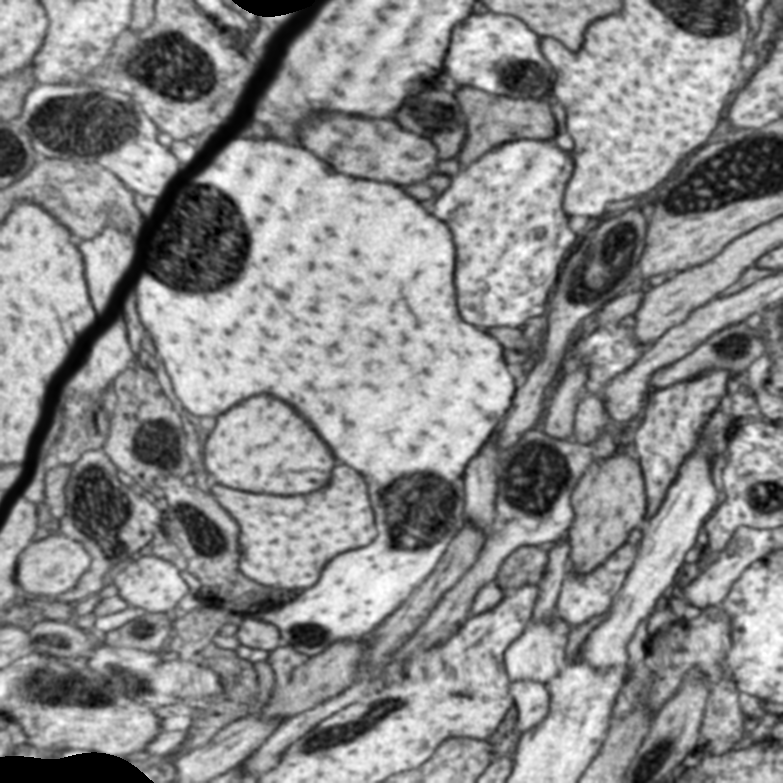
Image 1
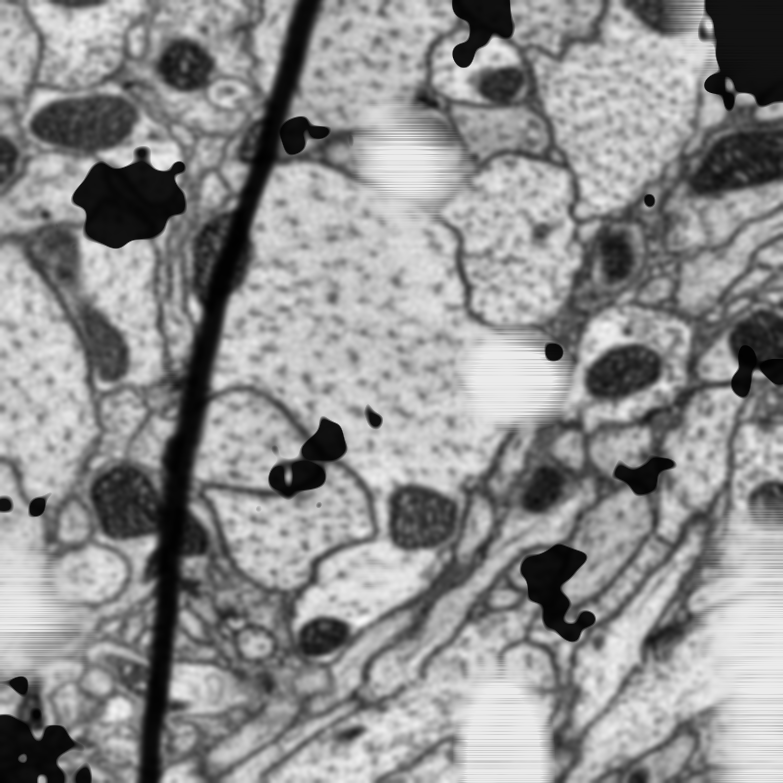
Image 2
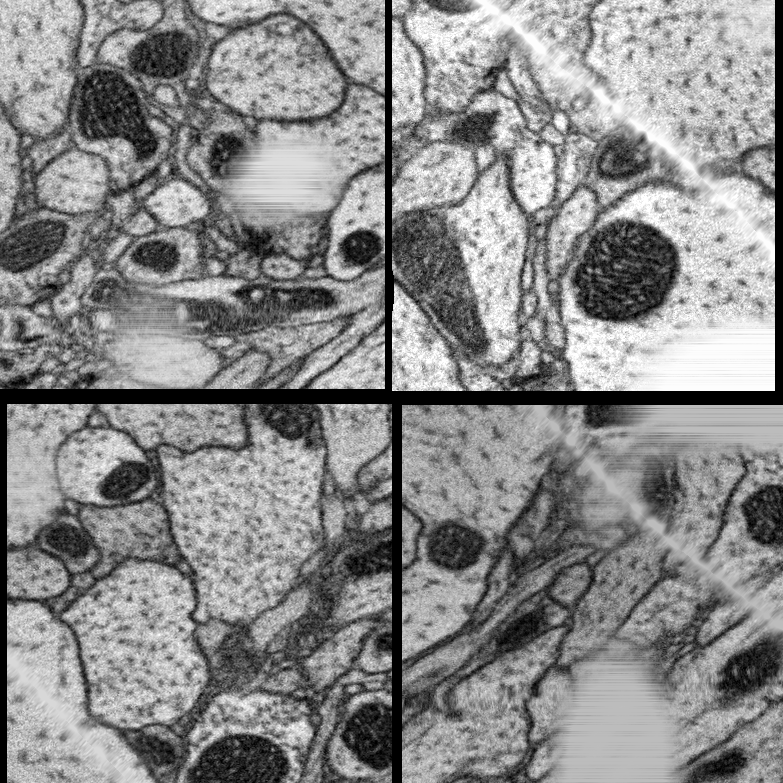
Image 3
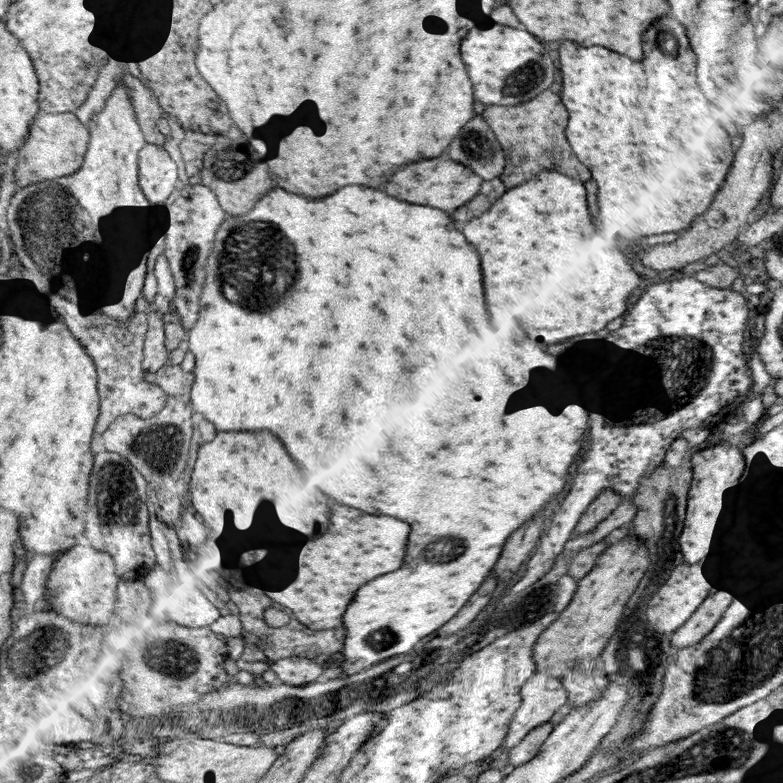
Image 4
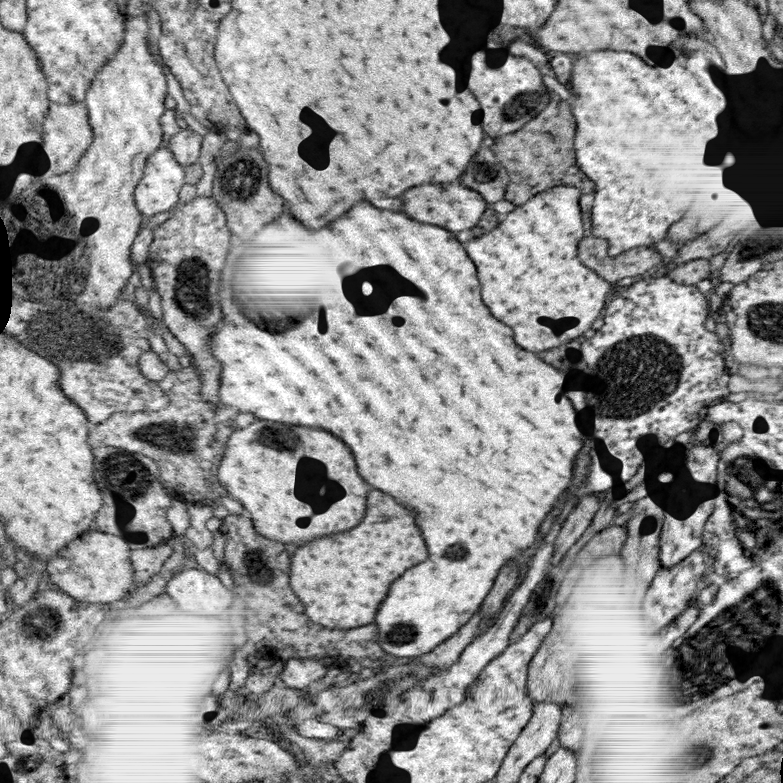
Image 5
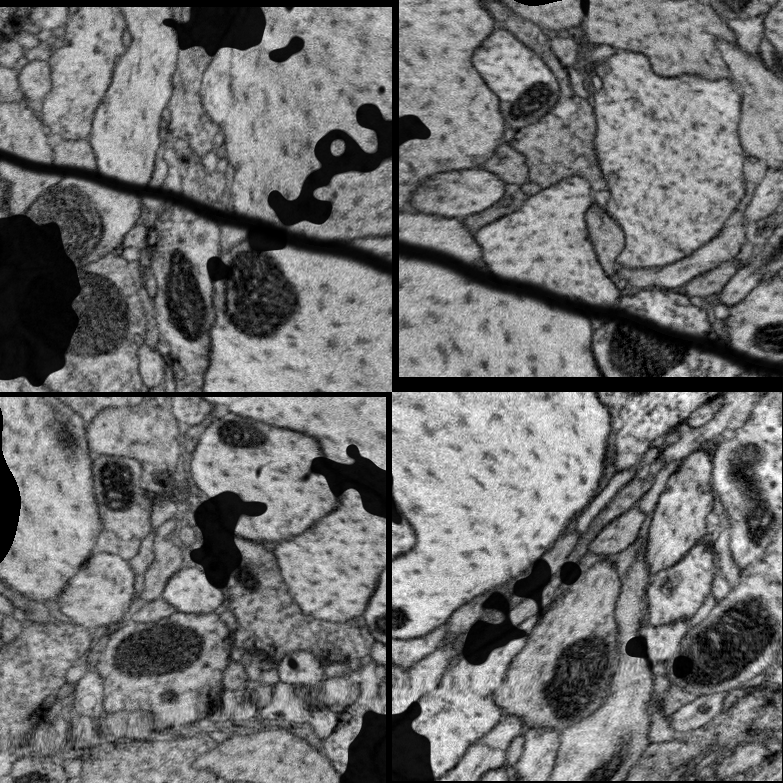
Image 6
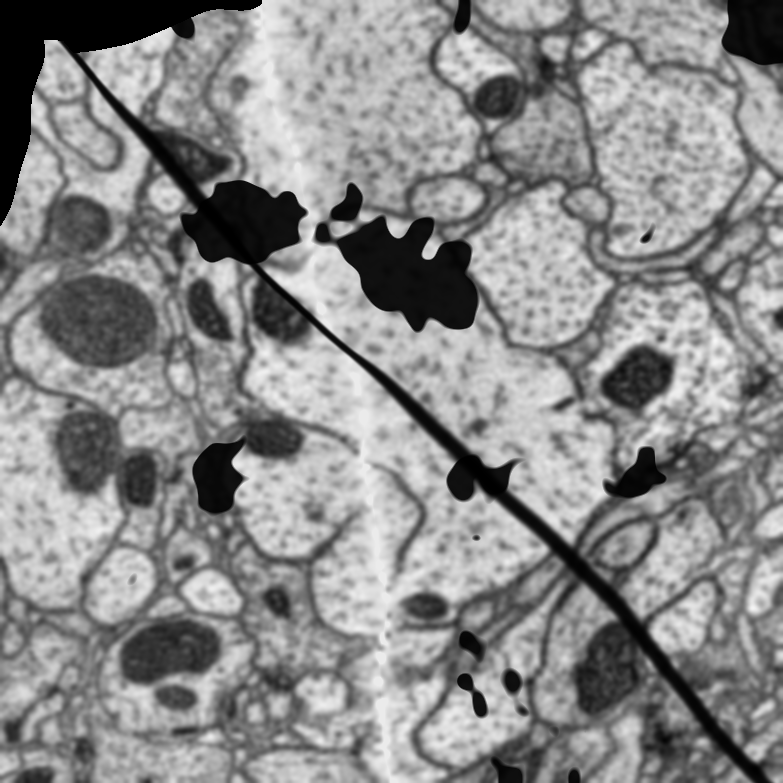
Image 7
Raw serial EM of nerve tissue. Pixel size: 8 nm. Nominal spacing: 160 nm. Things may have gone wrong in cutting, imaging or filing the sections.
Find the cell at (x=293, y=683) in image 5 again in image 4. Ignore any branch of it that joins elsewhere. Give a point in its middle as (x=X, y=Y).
(x=295, y=670)

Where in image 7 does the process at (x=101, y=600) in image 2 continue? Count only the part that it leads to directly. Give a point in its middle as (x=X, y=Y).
(x=121, y=586)

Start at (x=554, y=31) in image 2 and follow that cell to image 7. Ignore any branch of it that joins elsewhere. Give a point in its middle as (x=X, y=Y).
(x=684, y=29)

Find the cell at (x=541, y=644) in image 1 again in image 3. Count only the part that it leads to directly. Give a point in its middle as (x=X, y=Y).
(x=555, y=707)

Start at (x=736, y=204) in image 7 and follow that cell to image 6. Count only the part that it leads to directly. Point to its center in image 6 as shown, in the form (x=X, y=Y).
(x=770, y=191)

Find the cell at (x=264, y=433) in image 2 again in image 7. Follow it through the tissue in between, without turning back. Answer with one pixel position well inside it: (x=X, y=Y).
(x=296, y=487)

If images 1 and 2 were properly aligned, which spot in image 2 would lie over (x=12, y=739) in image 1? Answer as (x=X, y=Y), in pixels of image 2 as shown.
(x=66, y=764)

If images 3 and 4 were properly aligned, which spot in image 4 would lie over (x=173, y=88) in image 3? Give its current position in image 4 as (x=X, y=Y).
(x=163, y=490)

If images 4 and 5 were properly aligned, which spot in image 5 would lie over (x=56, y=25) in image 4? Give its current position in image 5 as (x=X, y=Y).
(x=71, y=19)

